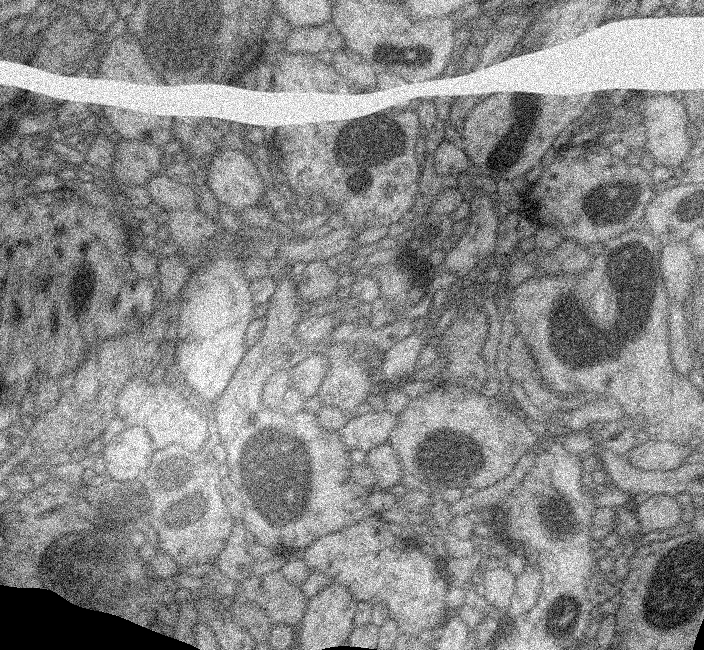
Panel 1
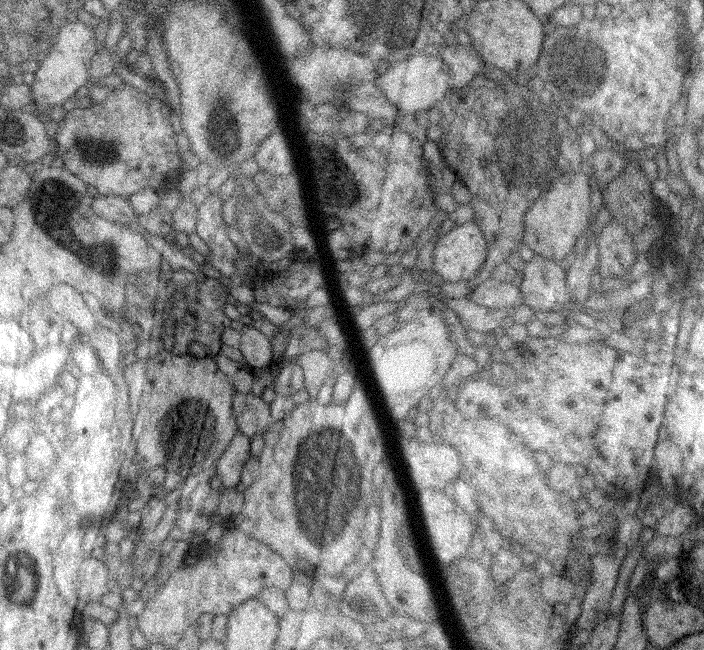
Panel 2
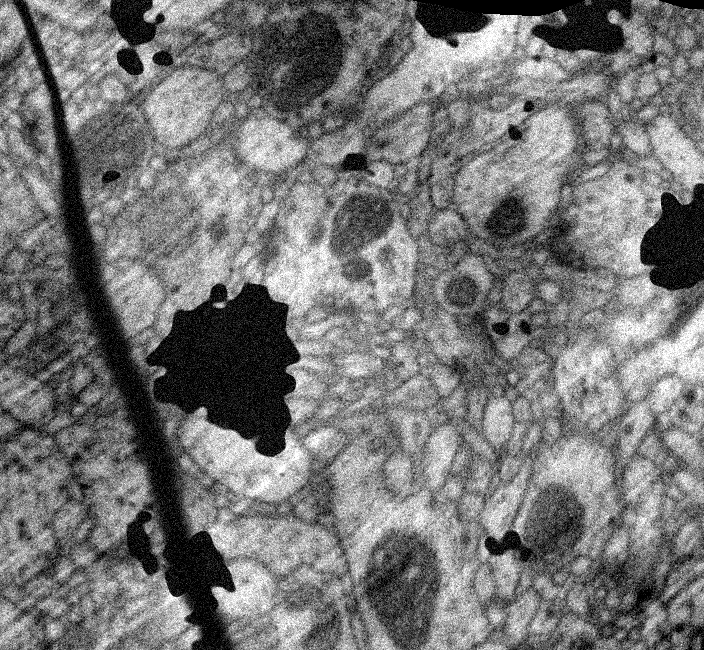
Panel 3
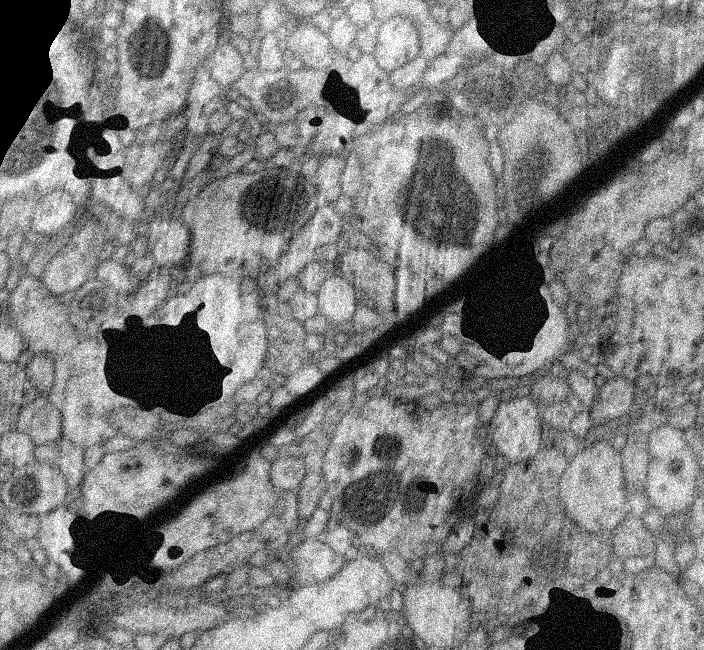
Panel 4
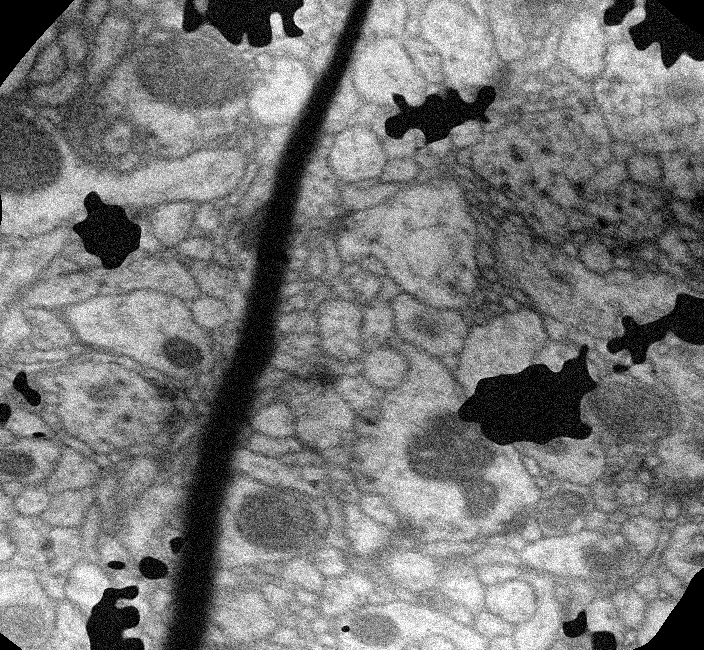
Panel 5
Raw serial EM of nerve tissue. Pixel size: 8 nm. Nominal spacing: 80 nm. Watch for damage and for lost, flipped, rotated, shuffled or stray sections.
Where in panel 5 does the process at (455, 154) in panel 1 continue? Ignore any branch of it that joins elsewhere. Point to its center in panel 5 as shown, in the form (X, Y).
(210, 314)

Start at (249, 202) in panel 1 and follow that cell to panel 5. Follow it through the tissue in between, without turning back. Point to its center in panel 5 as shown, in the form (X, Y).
(357, 153)

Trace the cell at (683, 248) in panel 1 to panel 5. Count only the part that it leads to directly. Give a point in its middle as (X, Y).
(67, 507)

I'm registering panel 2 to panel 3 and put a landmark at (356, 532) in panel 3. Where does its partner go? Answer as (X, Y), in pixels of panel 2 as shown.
(370, 433)

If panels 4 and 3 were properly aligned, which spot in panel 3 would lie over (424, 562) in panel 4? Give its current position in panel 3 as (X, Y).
(288, 187)

